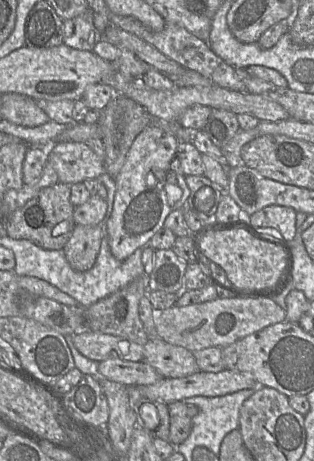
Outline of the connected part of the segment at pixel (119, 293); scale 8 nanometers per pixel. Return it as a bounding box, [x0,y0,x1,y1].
[82,275,148,346]

